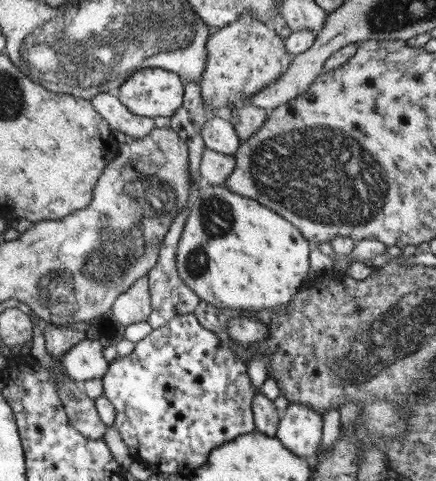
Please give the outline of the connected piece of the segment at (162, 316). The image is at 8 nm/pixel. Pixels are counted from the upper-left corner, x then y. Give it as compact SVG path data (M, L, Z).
M189 204L182 210L179 210L165 234L163 234L162 242L159 244L159 252L157 252L157 262L152 266L147 277L147 290L150 293L150 313L147 314L147 324L152 329L159 328L170 321L175 316L192 313L197 306L198 298L181 279L177 276L177 269L175 269L175 250L179 237L185 222L185 217L189 214Z

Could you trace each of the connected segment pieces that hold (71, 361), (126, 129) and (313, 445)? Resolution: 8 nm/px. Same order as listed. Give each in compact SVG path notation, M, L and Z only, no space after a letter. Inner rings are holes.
M84 338L75 343L60 357L65 374L77 384L85 380L100 379L108 365L103 358L102 349L96 340Z
M108 92L96 94L89 101L111 129L122 132L128 139L141 138L154 127L152 119L129 112L116 96L109 95Z
M291 403L280 413L275 438L294 456L312 459L321 440L322 418L310 406Z

